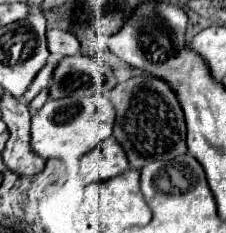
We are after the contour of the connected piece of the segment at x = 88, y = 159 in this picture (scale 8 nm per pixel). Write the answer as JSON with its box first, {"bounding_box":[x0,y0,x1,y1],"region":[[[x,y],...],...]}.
{"bounding_box":[78,137,130,183],"region":[[[108,137],[102,143],[98,143],[78,163],[78,173],[84,183],[106,181],[128,169],[130,165],[128,165],[126,153],[114,137]]]}

